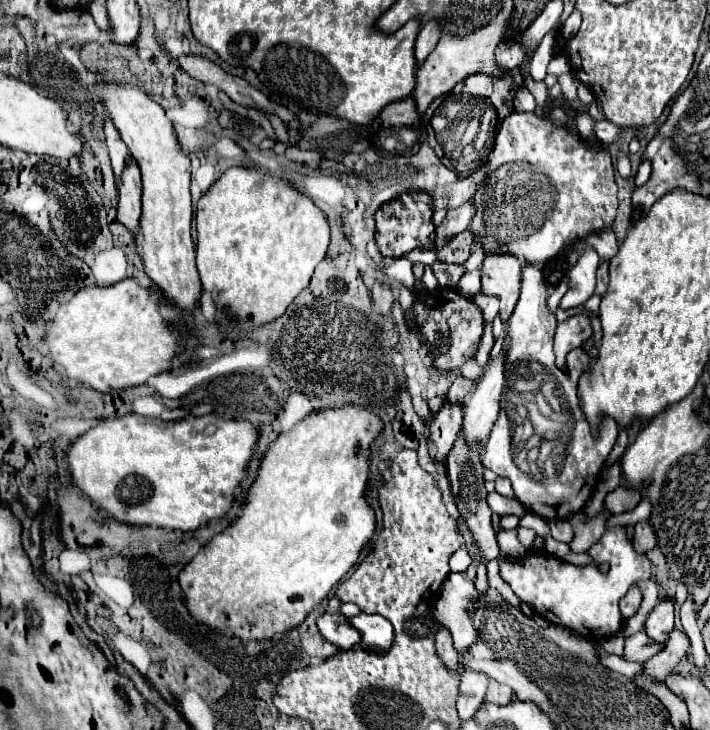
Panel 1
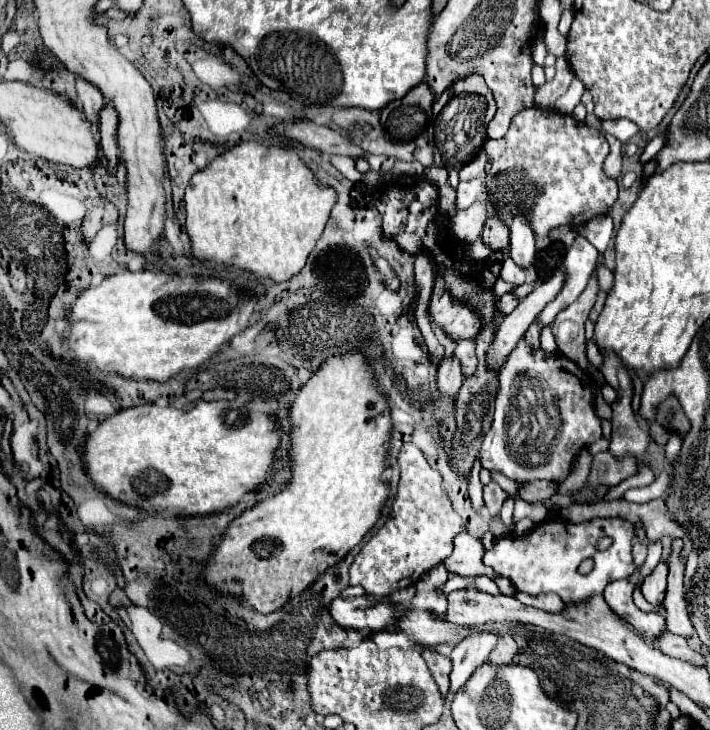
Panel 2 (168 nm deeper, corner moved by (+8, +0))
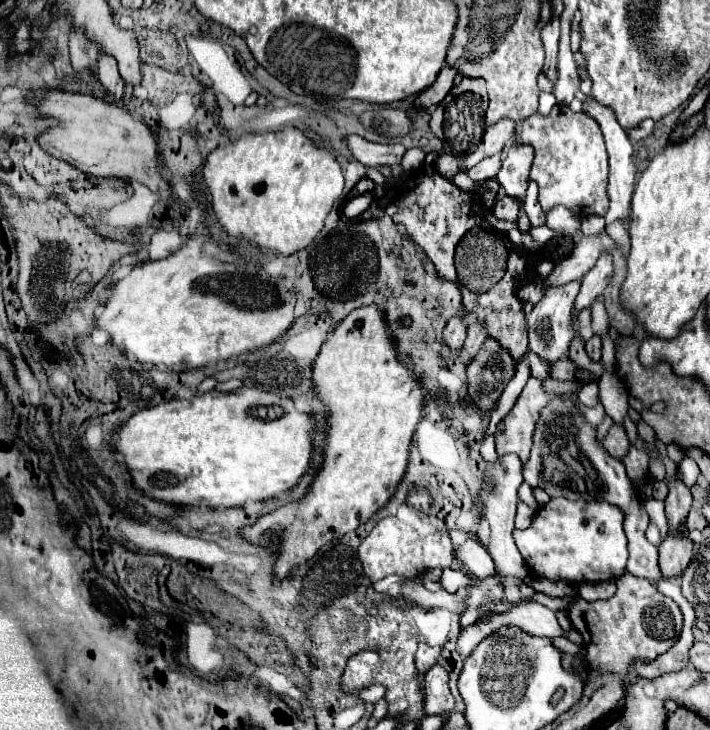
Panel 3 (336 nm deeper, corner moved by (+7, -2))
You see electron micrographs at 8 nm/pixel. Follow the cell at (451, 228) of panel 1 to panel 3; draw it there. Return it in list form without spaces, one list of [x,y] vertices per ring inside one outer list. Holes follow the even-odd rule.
[[[496,154],[496,156],[492,156],[492,158],[484,158],[480,164],[476,164],[474,168],[470,168],[470,170],[468,170],[468,176],[470,176],[476,184],[482,184],[482,182],[486,182],[486,180],[496,178],[500,166],[502,166],[502,156]]]

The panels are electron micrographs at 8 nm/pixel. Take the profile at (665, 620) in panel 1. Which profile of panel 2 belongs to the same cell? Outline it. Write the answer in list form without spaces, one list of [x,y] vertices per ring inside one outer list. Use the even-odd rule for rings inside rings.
[[[661,560],[655,566],[655,570],[645,578],[641,590],[651,604],[659,604],[665,600],[665,586],[667,586],[667,564],[665,560]]]

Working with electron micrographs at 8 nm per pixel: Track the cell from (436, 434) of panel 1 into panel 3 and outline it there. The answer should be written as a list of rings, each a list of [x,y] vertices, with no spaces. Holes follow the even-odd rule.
[[[454,316],[446,328],[444,328],[444,344],[452,350],[458,352],[464,346],[464,338],[466,338],[466,324],[462,322],[464,316]]]

